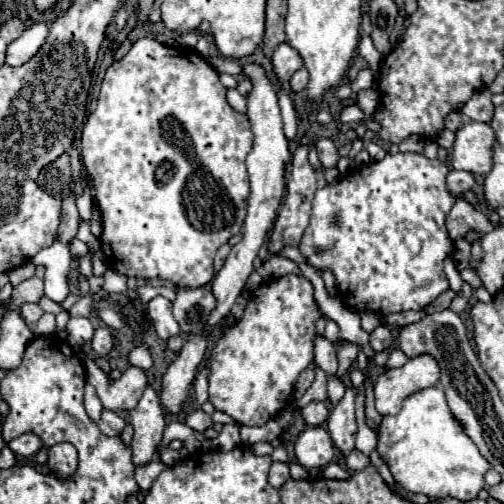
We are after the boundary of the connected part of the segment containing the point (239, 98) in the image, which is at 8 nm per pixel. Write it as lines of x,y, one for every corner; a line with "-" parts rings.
228,90
228,104
236,110
236,112
240,112
240,114
246,114
246,98
238,92
238,90

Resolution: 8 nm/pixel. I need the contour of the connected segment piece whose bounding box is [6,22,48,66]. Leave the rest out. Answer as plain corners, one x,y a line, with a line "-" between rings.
42,22
34,24
32,28
26,28
22,32
22,36
8,46
6,64
8,66
22,66
22,64
26,64
42,48
42,44
46,42
46,36
48,36
48,26
42,24

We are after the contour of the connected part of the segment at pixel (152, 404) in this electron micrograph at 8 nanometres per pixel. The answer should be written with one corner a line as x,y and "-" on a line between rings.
152,386
144,390
138,406
128,416
128,422
134,426
132,462
136,466
146,466
158,452
158,446
162,442
162,430
166,426
160,398

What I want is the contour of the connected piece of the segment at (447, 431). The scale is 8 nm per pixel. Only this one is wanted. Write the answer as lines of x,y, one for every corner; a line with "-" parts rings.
426,388
412,394
396,416
384,416
378,430
378,454
388,464
396,482
408,492
426,496
456,496
472,500
486,488
484,476
492,468
476,444
452,416
444,390

